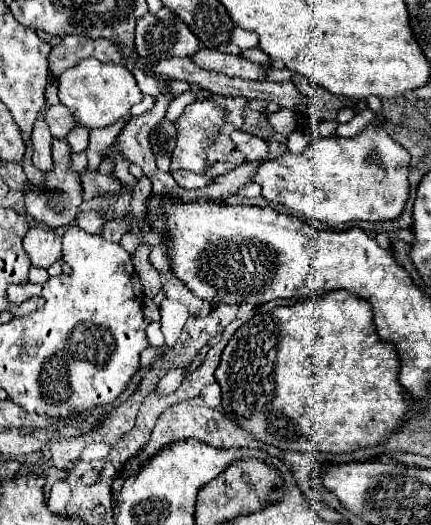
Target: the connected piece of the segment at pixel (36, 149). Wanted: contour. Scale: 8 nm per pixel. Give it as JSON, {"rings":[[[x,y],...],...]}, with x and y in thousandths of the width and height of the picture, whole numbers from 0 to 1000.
{"rings":[[[104,194],[90,210],[90,221],[81,229],[81,240],[77,240],[77,316],[95,320],[100,328],[118,324],[123,320],[123,301],[118,301],[118,270],[123,270],[123,259],[114,255],[114,240],[104,236],[104,210],[114,206],[114,198]]]}

